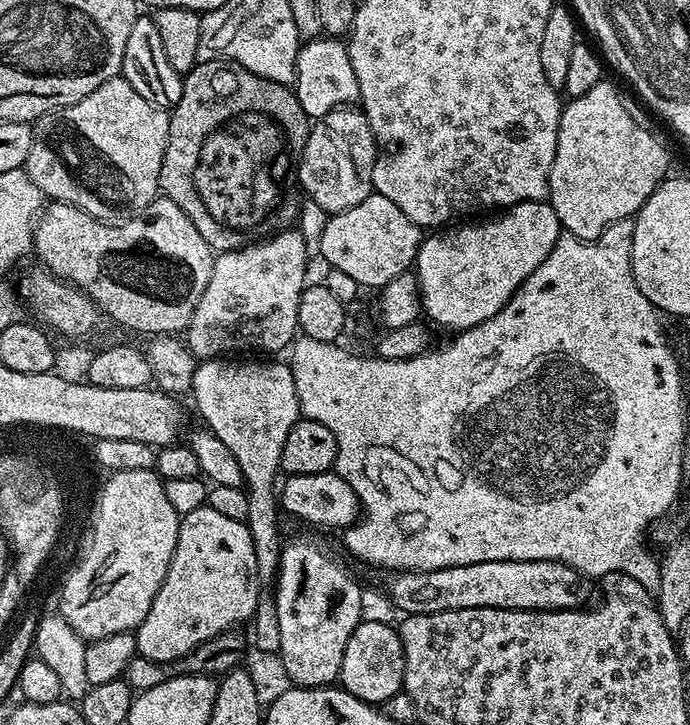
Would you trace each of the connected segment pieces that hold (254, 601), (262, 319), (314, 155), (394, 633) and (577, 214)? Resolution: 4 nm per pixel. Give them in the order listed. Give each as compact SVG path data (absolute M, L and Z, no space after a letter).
M207 506L198 510L190 510L190 514L180 517L180 529L178 530L178 542L174 550L174 558L170 562L170 570L154 598L154 606L150 606L150 614L136 628L136 651L146 659L153 660L154 663L170 663L173 660L181 660L184 656L190 654L198 646L216 636L227 633L235 629L235 624L240 624L243 620L251 621L255 614L255 608L259 602L260 584L258 578L258 567L255 565L254 542L251 541L250 530L245 521L235 520L234 518L225 518L223 514L218 514L218 510Z
M299 230L292 232L280 232L277 236L272 236L269 240L257 239L255 242L249 242L242 248L236 248L233 252L221 252L213 259L212 273L210 274L210 282L206 282L206 290L202 294L202 298L198 302L198 306L194 310L191 322L188 323L186 329L186 343L188 349L192 351L192 355L197 358L207 357L223 357L225 354L248 354L244 352L280 352L289 347L297 339L298 336L298 302L306 287L306 279L304 275L308 272L308 263L310 257L306 250L306 242Z
M356 106L335 108L333 112L319 117L311 125L306 146L298 161L298 176L300 172L300 184L304 187L303 195L318 204L326 213L345 212L358 202L362 202L367 196L373 195L372 171L376 165L376 139L370 130L370 122L365 118L363 111Z
M361 619L354 634L350 634L350 642L346 642L338 684L354 698L373 706L383 706L386 698L398 694L404 686L404 647L399 631L391 624Z
M600 80L598 86L590 86L586 94L571 97L560 109L558 146L554 166L550 166L547 203L551 204L554 214L558 214L561 229L579 240L596 240L614 222L635 217L646 198L664 181L670 159L663 142L632 117L610 80Z

